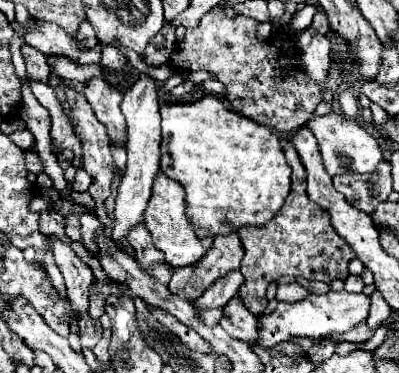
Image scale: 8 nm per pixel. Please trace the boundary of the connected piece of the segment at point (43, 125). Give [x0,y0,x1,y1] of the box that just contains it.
[20,84,68,194]

